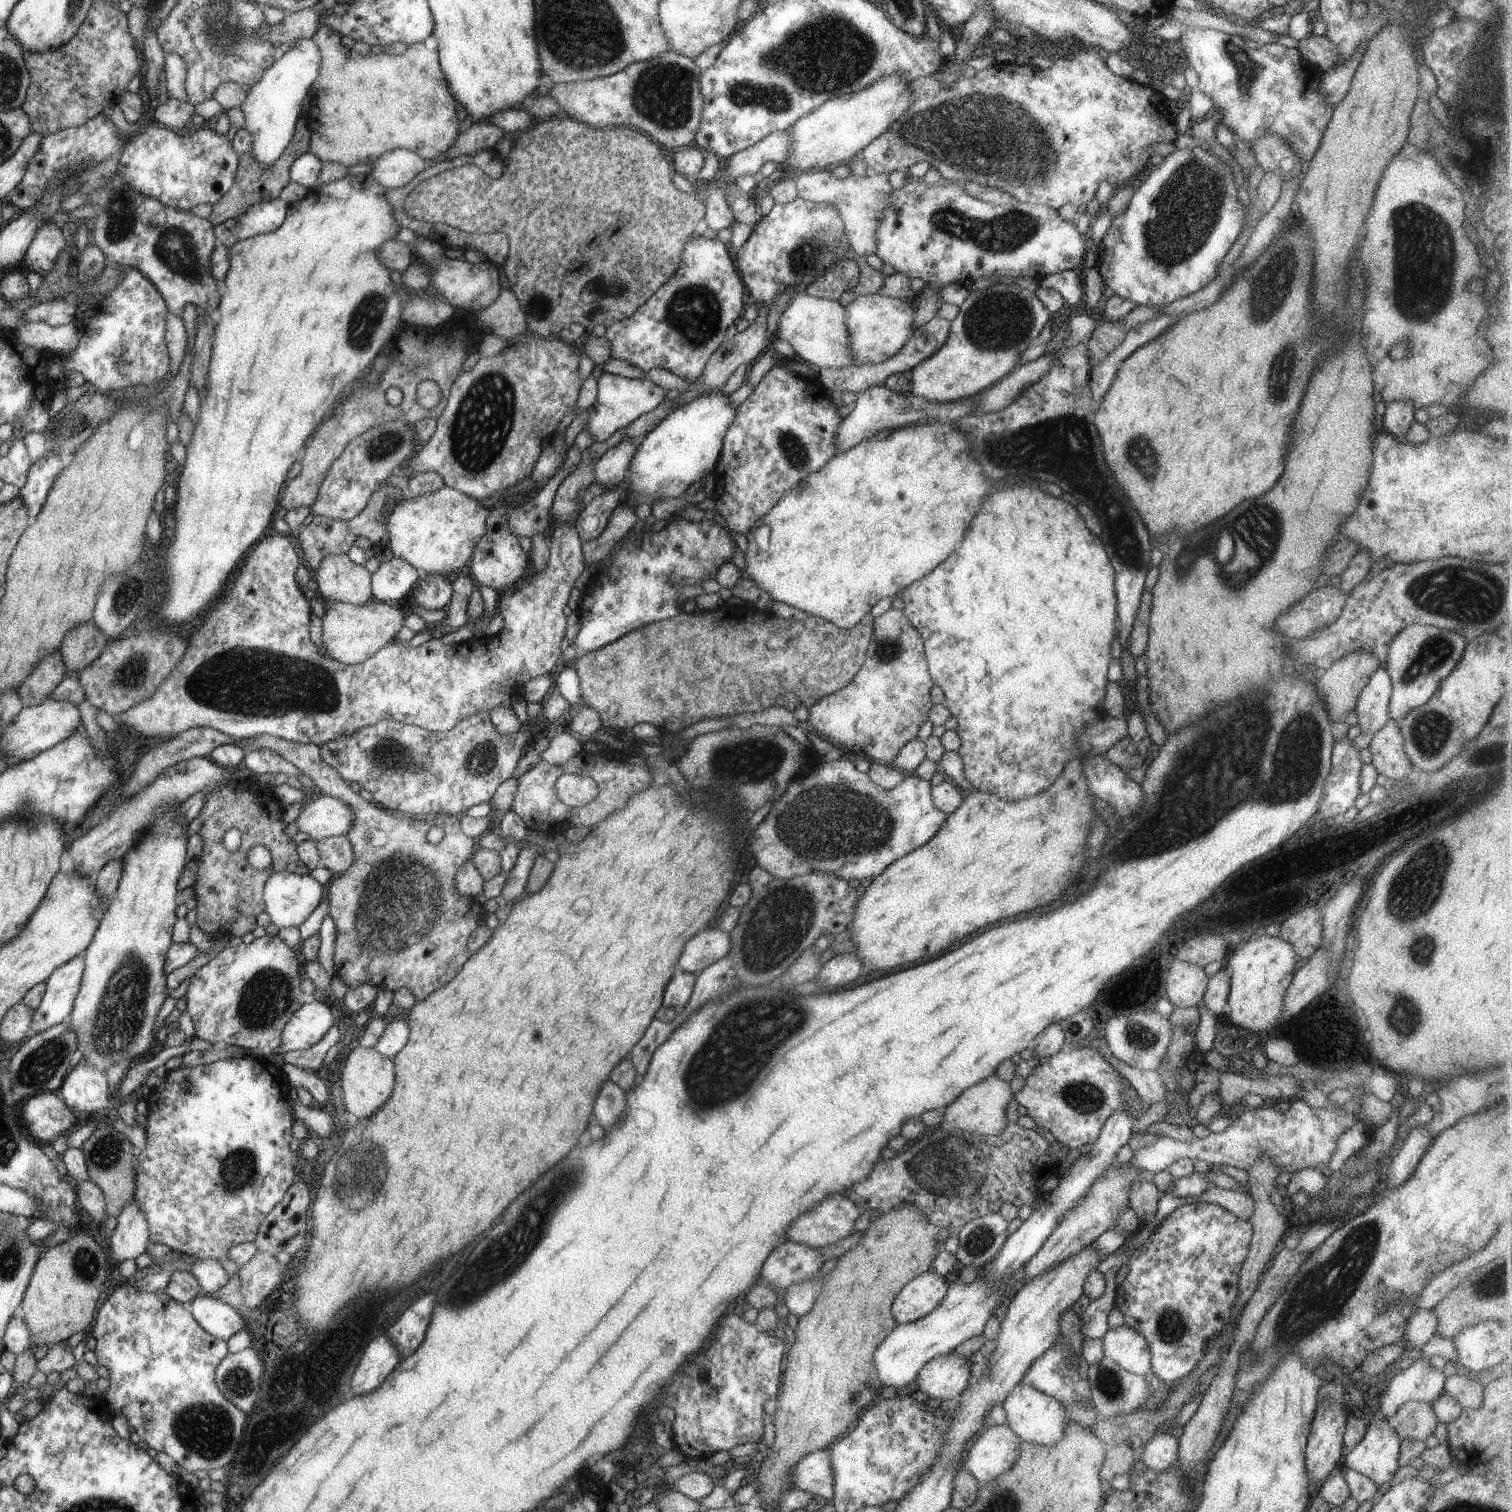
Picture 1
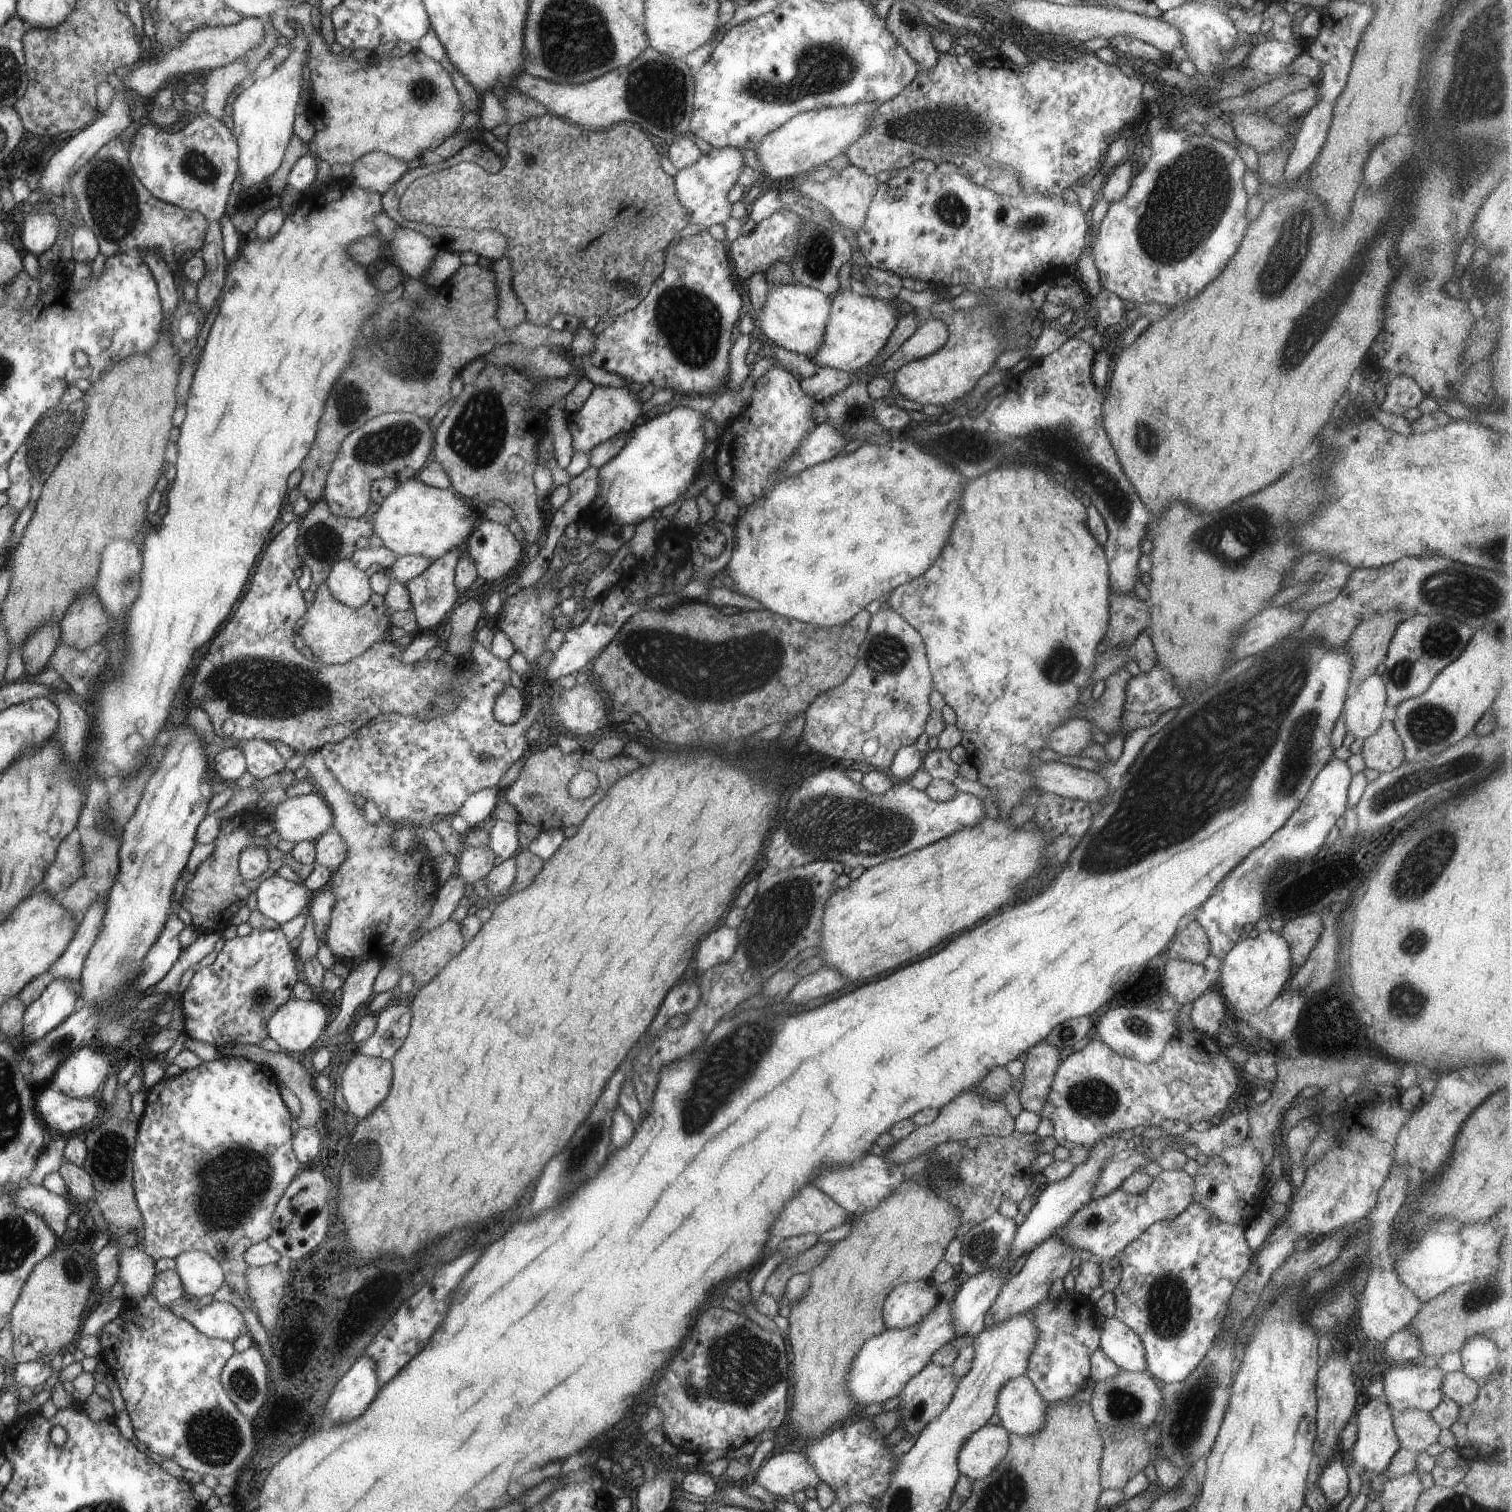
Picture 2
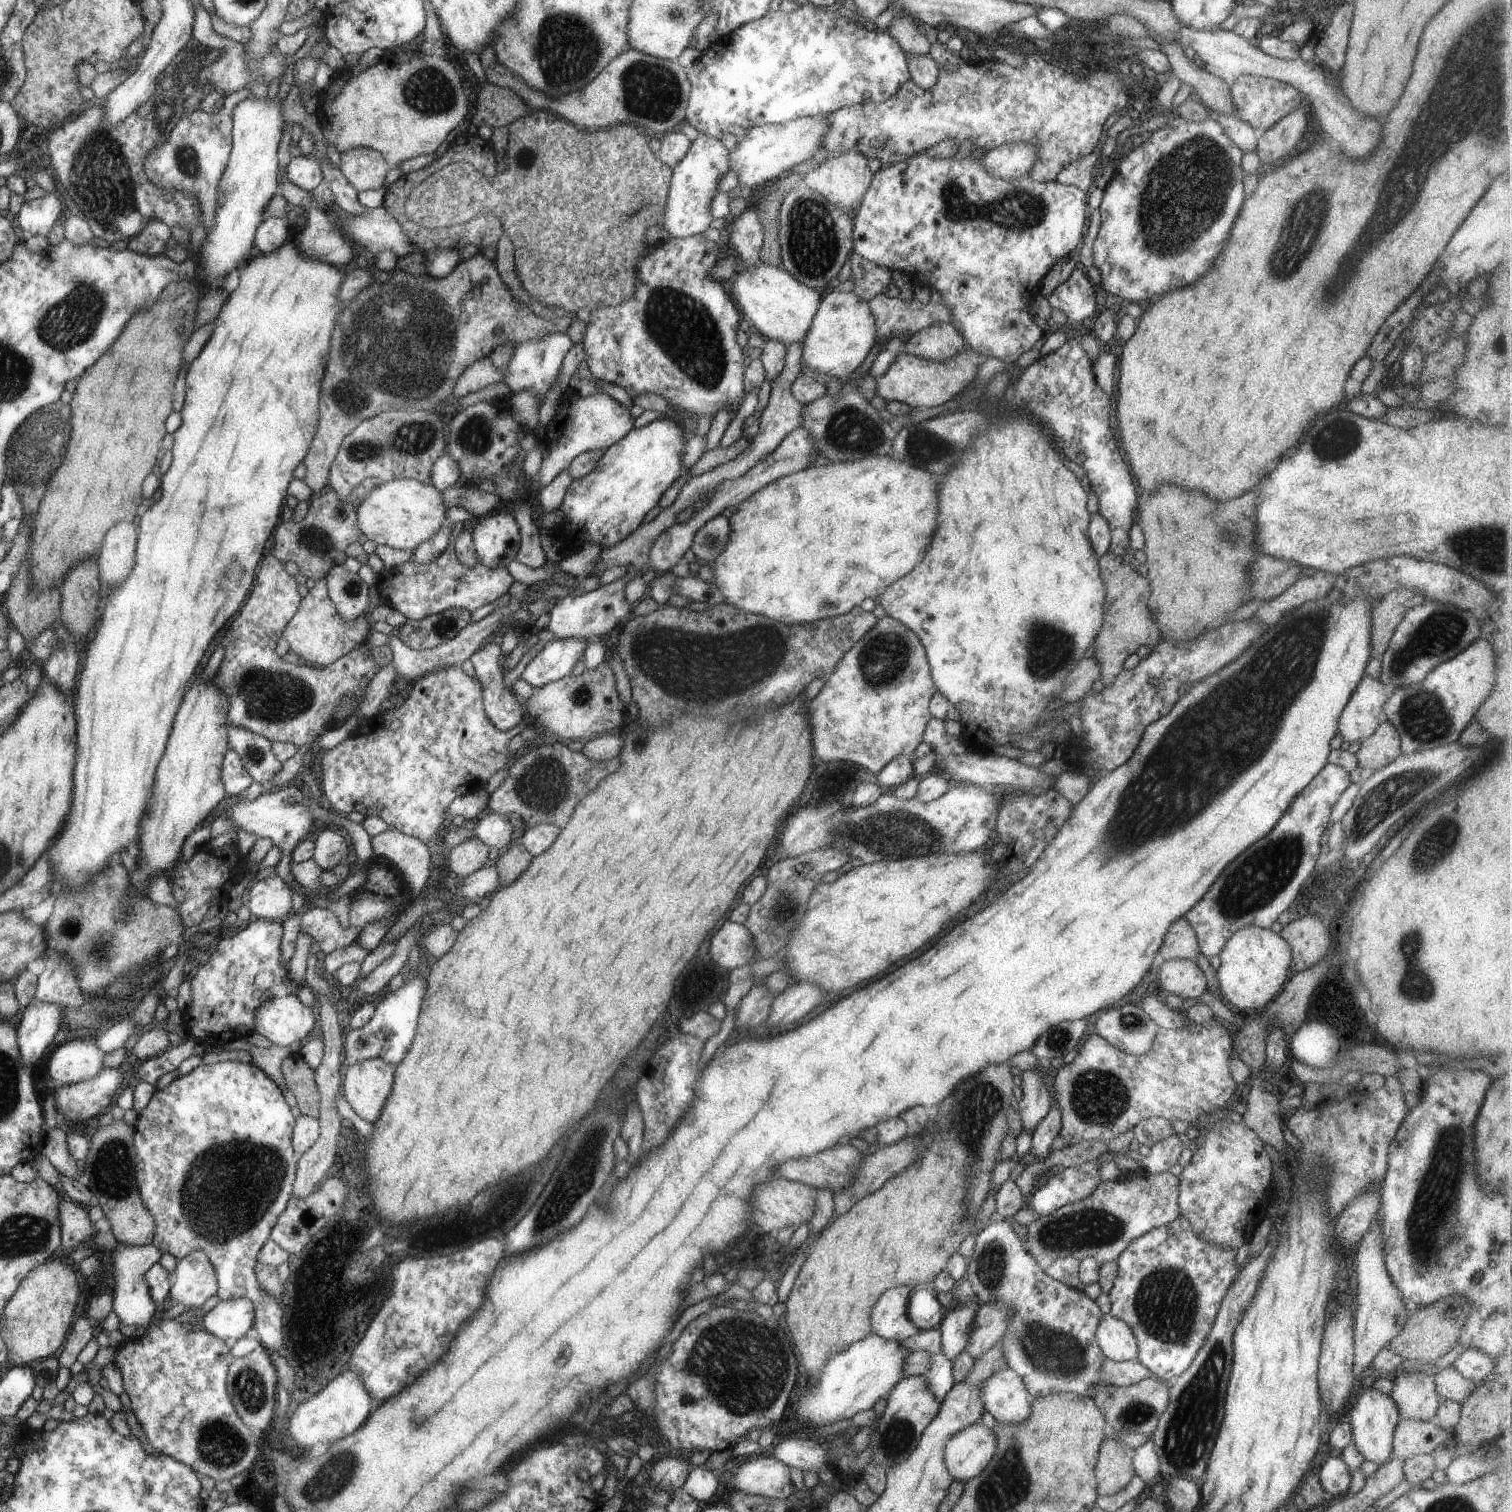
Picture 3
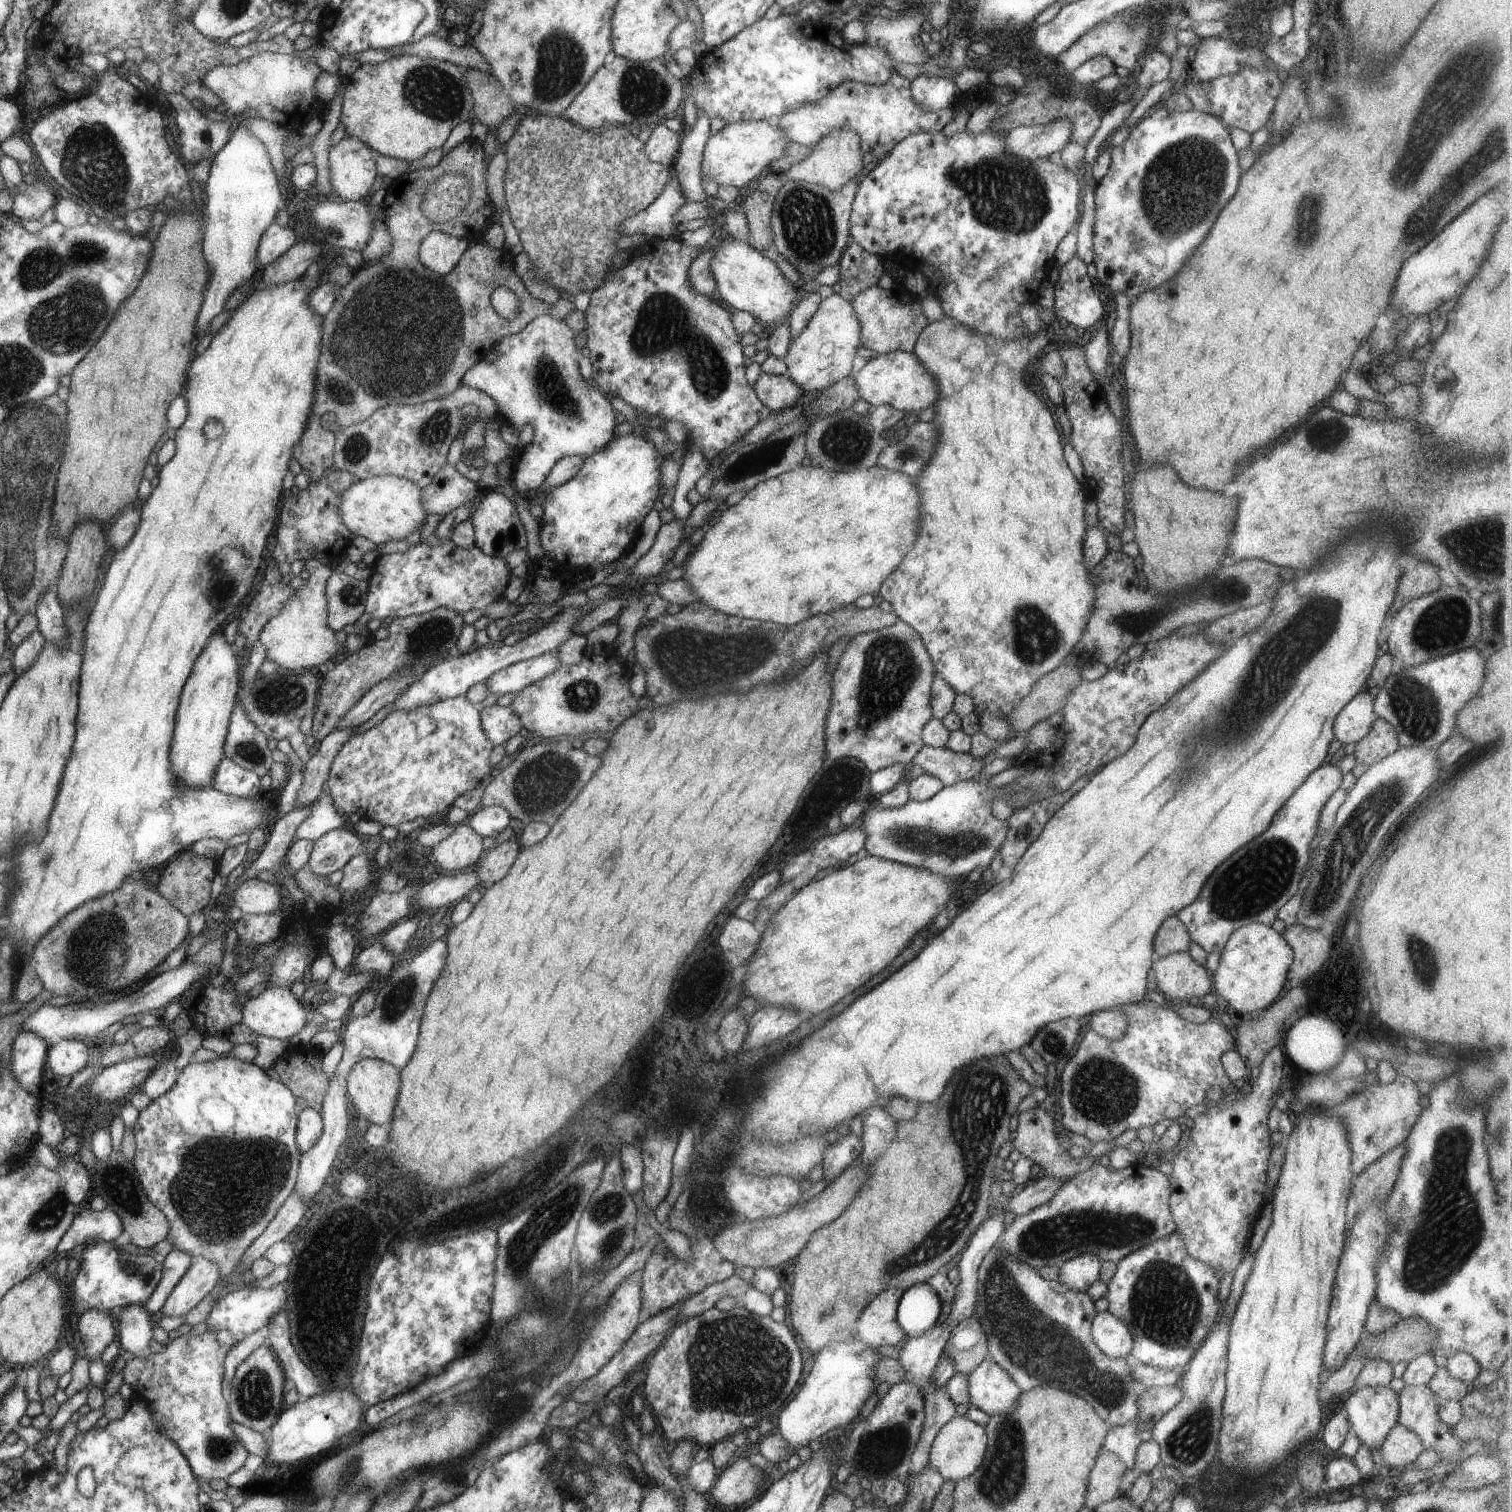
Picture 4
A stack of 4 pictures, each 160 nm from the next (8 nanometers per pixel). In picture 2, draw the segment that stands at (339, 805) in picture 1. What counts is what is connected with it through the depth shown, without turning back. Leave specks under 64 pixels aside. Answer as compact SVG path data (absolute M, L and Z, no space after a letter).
M318 793L288 797L271 813L270 825L281 840L315 843L332 830L332 808Z

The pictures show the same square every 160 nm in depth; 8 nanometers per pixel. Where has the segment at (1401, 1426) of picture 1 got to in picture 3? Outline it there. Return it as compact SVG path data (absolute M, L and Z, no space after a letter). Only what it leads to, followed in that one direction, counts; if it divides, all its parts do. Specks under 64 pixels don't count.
M1401 1419L1394 1430L1392 1457L1404 1461L1417 1455L1431 1454L1444 1445L1448 1433L1432 1422Z

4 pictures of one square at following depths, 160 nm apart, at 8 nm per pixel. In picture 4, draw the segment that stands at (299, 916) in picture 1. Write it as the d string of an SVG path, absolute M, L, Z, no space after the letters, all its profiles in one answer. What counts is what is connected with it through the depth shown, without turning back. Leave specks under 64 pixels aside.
M246 879L234 888L234 905L244 915L270 915L282 908L282 892L276 884L260 880Z

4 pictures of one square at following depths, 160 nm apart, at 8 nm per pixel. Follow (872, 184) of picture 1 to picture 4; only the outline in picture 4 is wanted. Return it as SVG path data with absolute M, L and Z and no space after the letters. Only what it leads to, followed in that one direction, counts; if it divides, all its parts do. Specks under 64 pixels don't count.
M834 128L824 138L816 144L810 154L806 156L803 162L798 162L786 170L787 178L794 181L805 181L808 183L818 184L827 190L834 191L842 189L850 180L861 178L864 170L862 161L863 152L861 151L861 139L854 130L846 128Z

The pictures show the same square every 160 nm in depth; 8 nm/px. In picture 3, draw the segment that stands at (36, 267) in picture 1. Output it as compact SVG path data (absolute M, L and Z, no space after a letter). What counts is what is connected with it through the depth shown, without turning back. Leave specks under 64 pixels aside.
M48 192L42 198L26 200L16 216L23 237L28 235L48 236L65 207L59 194Z

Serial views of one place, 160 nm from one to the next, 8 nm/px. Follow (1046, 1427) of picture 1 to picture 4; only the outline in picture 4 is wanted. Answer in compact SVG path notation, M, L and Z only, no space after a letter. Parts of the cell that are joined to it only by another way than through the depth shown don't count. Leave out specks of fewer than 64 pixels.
M989 1358L968 1374L971 1406L990 1416L1014 1410L1021 1392L1014 1380Z

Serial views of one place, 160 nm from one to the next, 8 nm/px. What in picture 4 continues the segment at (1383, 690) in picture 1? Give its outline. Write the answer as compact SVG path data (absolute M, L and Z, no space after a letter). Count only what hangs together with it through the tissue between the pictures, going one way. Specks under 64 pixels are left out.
M1363 690L1336 716L1333 732L1343 745L1358 743L1368 735L1378 719L1374 713L1374 700L1375 696Z

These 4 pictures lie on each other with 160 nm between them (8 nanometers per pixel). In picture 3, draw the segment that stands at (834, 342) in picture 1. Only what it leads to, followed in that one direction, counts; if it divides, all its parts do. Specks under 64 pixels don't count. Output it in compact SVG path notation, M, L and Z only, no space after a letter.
M762 262L752 267L741 264L733 277L730 294L736 306L742 308L742 314L747 316L753 330L765 340L772 339L786 346L804 343L823 298L821 291L801 284L781 266Z

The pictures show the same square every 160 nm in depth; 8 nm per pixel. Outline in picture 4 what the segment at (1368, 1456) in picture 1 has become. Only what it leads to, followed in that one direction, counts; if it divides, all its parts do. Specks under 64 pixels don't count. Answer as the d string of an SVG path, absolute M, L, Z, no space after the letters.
M1364 1386L1344 1403L1348 1423L1361 1444L1380 1449L1399 1416L1398 1394L1386 1386Z

